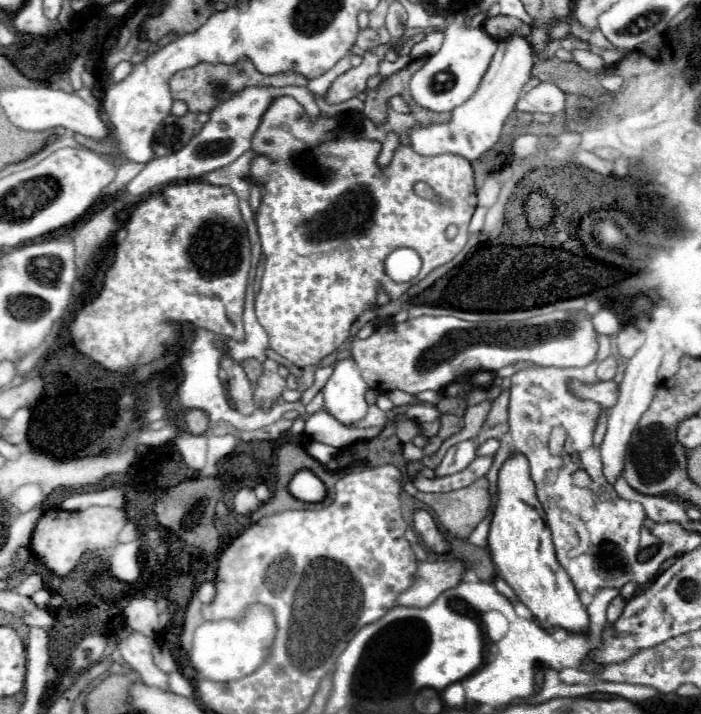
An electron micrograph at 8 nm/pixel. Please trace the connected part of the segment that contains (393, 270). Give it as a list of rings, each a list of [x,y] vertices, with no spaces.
[[[410,248],[394,250],[386,260],[386,274],[394,282],[410,282],[420,272],[420,256]]]

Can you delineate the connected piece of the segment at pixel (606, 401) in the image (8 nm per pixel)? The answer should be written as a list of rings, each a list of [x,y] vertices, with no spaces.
[[[572,380],[570,388],[572,388],[572,392],[576,396],[594,400],[594,402],[598,402],[604,408],[612,408],[616,404],[616,398],[618,398],[618,386],[612,380],[608,380],[608,382],[596,382],[592,386],[584,386],[584,384]]]

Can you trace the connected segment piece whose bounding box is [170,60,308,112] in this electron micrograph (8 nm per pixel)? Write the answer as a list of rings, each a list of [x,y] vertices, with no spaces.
[[[244,60],[238,62],[236,66],[228,66],[228,64],[198,64],[186,70],[176,72],[170,78],[170,92],[174,100],[184,100],[188,104],[190,112],[210,112],[214,106],[218,106],[222,100],[230,98],[232,94],[248,88],[248,86],[306,86],[308,78],[304,78],[302,74],[274,74],[274,76],[266,76],[260,74],[252,62]]]

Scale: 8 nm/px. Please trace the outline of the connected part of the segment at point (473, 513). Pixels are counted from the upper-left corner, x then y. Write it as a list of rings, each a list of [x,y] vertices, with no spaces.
[[[478,478],[470,486],[454,490],[450,494],[418,492],[416,498],[436,512],[442,526],[452,536],[464,540],[488,514],[488,508],[490,508],[488,486],[490,482],[486,478]]]

